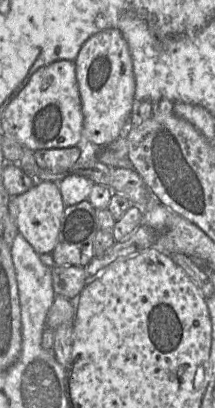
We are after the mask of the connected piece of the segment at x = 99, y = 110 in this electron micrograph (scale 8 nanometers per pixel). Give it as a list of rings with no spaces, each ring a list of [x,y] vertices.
[[[118,29],[102,30],[82,45],[74,65],[82,103],[82,142],[107,147],[126,131],[135,102],[135,76],[129,43]]]

